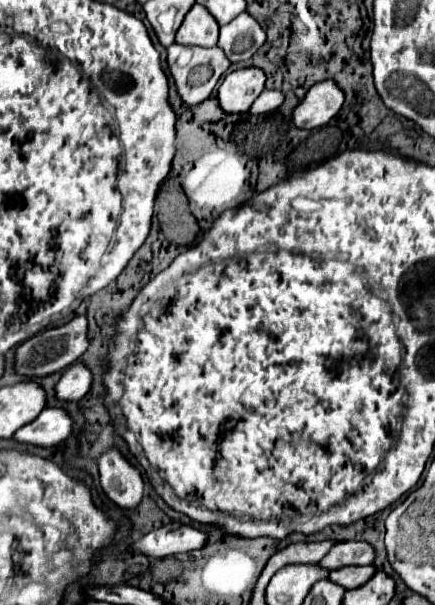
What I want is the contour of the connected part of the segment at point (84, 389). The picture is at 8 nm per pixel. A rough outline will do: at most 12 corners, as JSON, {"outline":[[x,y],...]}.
{"outline":[[82,363],[62,373],[54,389],[60,401],[80,401],[92,373]]}

